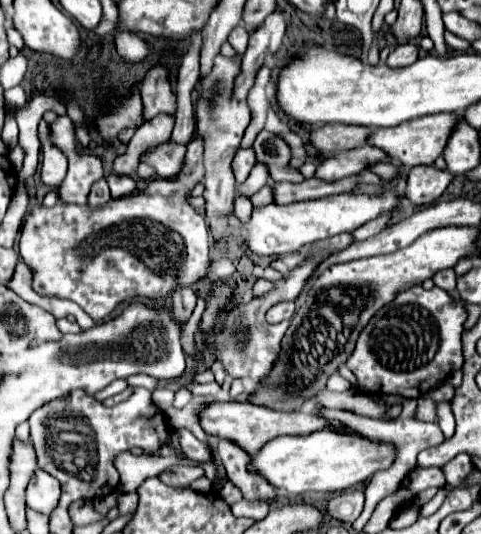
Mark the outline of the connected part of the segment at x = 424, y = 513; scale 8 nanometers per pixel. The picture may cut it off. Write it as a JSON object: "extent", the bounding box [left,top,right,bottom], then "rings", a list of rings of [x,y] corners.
{"extent":[420,485,450,517],"rings":[[[446,485],[444,489],[438,489],[438,493],[426,503],[426,505],[422,505],[422,511],[420,511],[420,517],[428,517],[428,515],[432,515],[442,503],[444,503],[444,499],[446,499],[446,495],[448,495],[448,491],[450,491],[450,485]]]}

